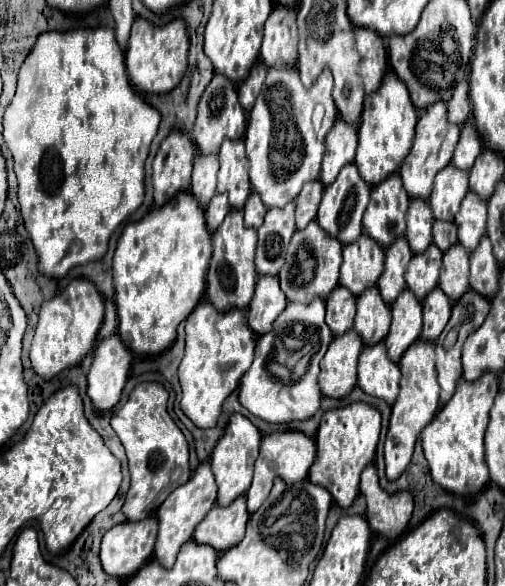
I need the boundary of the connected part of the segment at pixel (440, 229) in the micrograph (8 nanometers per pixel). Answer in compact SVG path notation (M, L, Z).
M435 221L433 223L433 243L445 253L457 241L457 227L449 221Z

